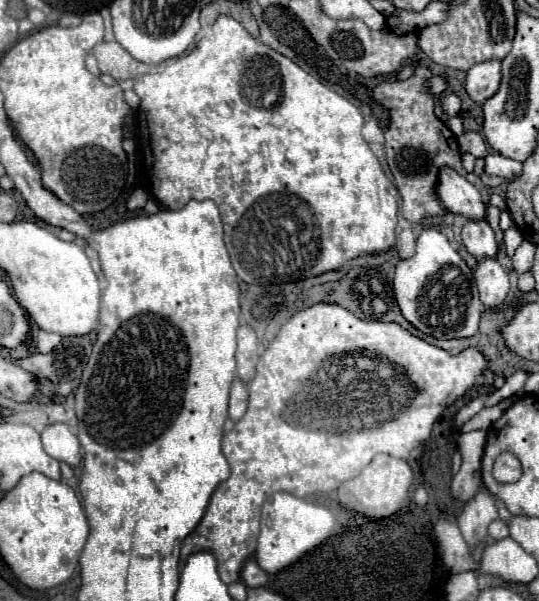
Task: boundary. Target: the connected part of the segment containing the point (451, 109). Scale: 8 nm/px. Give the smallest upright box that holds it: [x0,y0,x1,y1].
[441,94,461,116]

